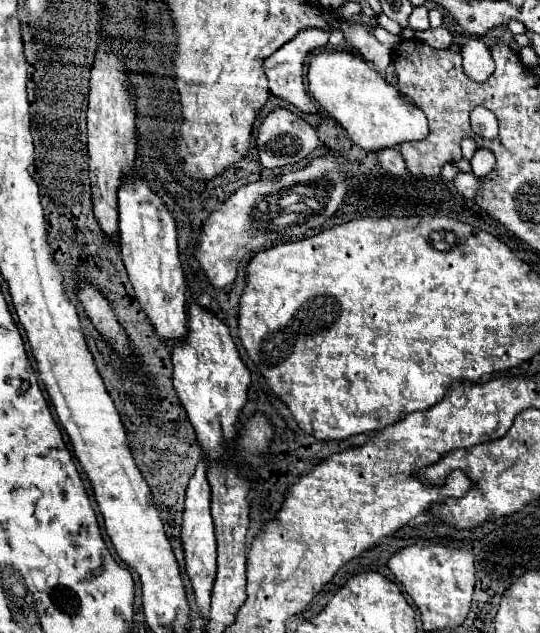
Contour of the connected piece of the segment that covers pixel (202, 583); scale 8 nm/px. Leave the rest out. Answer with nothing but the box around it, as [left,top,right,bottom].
[182,459,216,617]

